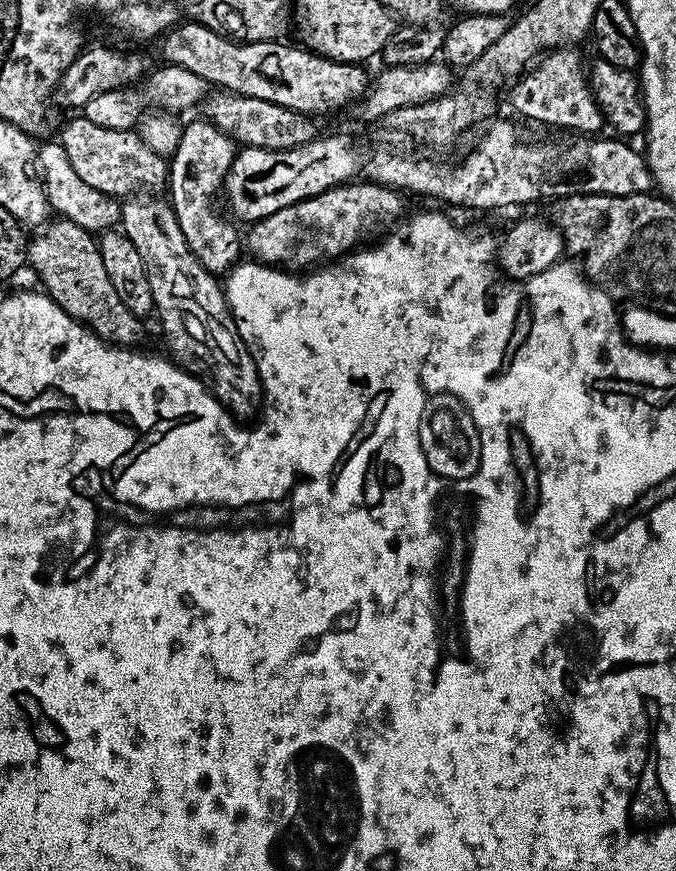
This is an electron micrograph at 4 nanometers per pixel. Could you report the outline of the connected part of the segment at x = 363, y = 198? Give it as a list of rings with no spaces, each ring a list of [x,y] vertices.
[[[342,184],[294,206],[286,206],[264,220],[255,221],[249,227],[252,229],[248,236],[246,232],[246,248],[261,264],[281,270],[312,270],[349,255],[361,243],[359,240],[370,235],[375,228],[383,224],[395,225],[404,208],[400,199],[402,196],[397,189],[385,188],[382,184]]]

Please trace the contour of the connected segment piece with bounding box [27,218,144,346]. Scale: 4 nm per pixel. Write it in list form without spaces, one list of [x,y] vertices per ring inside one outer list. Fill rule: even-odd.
[[[63,218],[53,219],[37,232],[40,233],[28,241],[27,267],[36,271],[37,278],[44,283],[42,288],[47,296],[79,324],[86,325],[95,336],[107,340],[109,345],[139,345],[139,340],[144,336],[141,317],[130,314],[122,298],[118,298],[106,274],[97,237]]]

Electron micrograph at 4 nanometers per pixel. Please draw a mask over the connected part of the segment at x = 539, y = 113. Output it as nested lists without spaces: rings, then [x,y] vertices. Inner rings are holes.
[[[561,46],[549,51],[515,85],[517,88],[512,92],[512,104],[528,120],[537,120],[540,124],[553,124],[556,128],[573,128],[576,134],[596,134],[599,133],[596,131],[600,127],[605,127],[606,121],[592,96],[586,60],[584,64],[583,58],[576,51],[572,46]]]

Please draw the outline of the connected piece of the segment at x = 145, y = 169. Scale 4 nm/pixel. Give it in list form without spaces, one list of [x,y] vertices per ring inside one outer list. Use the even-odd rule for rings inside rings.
[[[83,114],[77,116],[77,120],[70,121],[61,130],[58,143],[65,148],[70,164],[83,182],[115,198],[132,198],[144,194],[140,192],[165,191],[169,161],[150,150],[139,131],[103,128]]]

